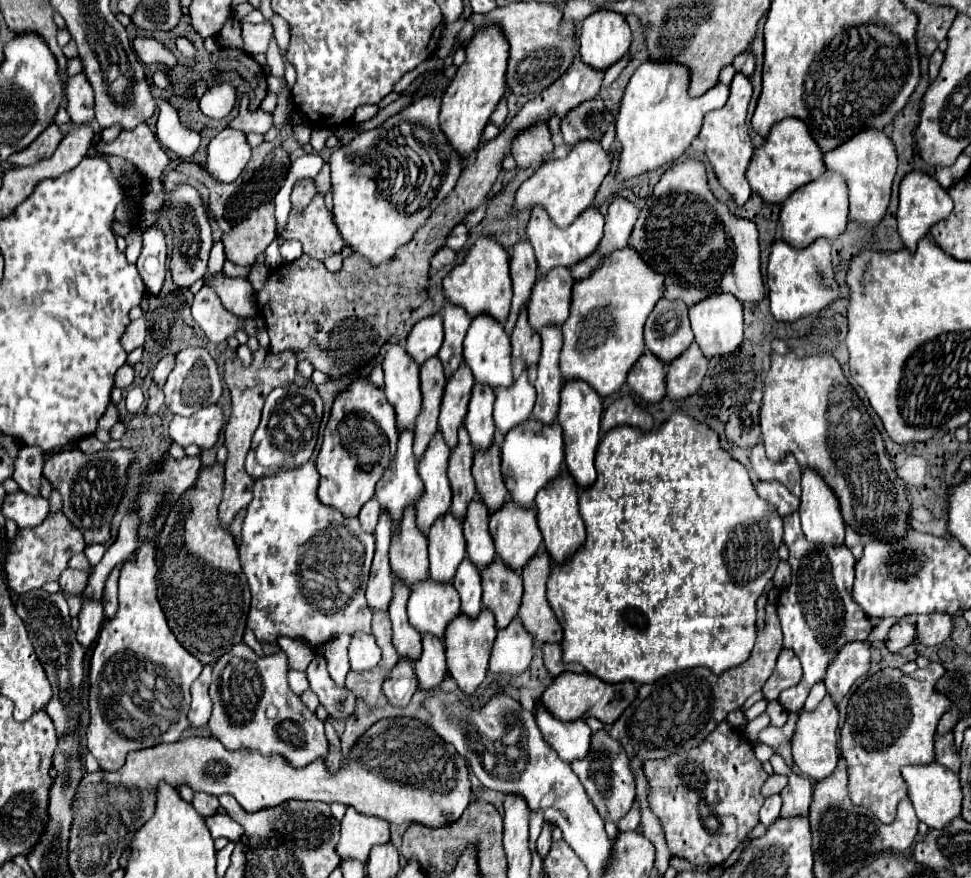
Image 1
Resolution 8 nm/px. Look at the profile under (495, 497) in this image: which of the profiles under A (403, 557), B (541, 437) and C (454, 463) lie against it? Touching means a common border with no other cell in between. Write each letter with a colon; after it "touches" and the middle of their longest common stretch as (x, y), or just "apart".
A: apart
B: touches (501, 470)
C: touches (473, 474)

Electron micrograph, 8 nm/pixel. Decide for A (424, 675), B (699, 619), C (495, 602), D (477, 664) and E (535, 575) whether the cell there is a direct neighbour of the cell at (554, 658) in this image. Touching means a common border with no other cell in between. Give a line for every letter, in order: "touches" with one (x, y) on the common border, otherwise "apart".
A: apart
B: touches (570, 662)
C: apart
D: apart
E: touches (550, 642)

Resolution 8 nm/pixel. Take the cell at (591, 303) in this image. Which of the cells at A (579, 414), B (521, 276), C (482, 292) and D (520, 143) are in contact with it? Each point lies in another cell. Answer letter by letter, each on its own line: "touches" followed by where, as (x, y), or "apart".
A: touches (587, 383)
B: apart
C: apart
D: apart

